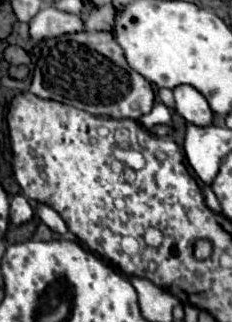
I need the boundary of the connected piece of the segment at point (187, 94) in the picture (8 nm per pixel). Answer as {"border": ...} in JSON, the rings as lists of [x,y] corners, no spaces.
{"border":[[[188,85],[176,87],[174,99],[176,99],[176,111],[178,111],[178,115],[184,117],[186,123],[192,123],[196,127],[212,125],[214,113],[212,113],[208,101],[194,87],[188,87]]]}

